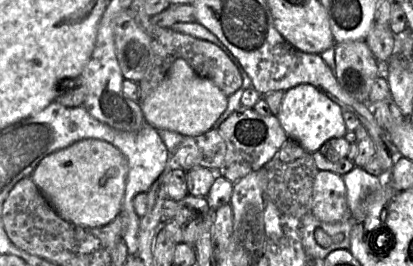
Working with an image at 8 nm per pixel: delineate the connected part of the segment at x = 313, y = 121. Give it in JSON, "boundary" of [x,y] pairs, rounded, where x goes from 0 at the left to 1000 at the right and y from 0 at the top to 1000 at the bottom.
{"boundary":[[[753,316],[692,338],[668,440],[697,519],[719,530],[743,575],[760,575],[797,523],[833,515],[840,500],[828,402]]]}

